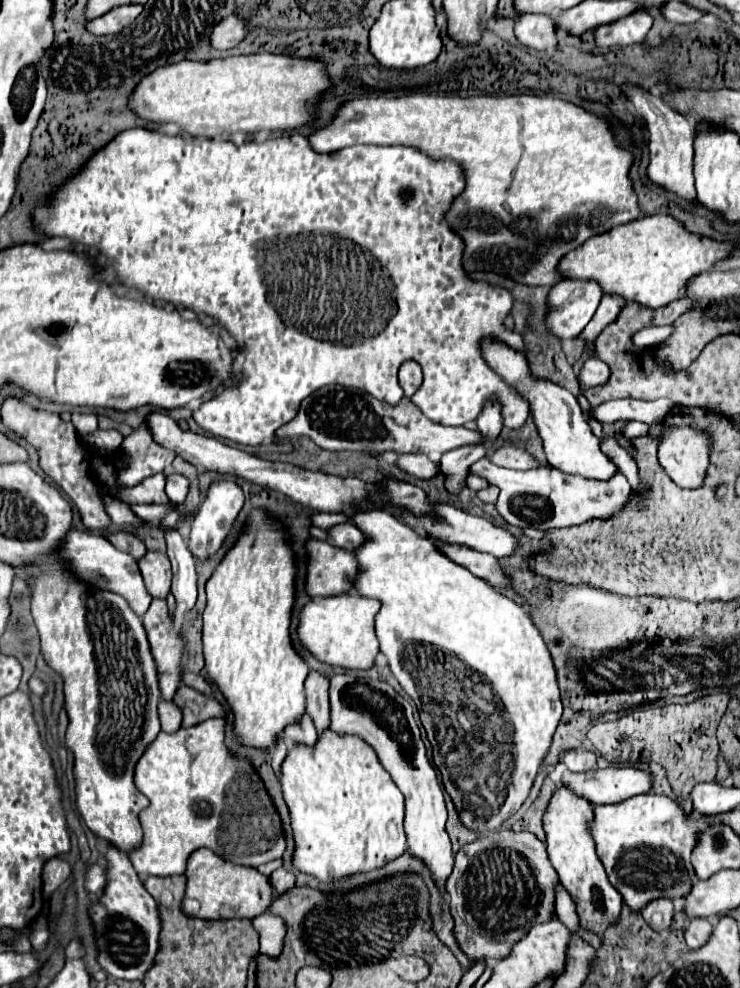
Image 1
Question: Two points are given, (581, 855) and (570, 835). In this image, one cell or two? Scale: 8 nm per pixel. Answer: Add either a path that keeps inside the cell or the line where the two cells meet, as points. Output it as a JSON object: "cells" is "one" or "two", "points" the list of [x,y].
{"cells":"one","points":[[574,845]]}

